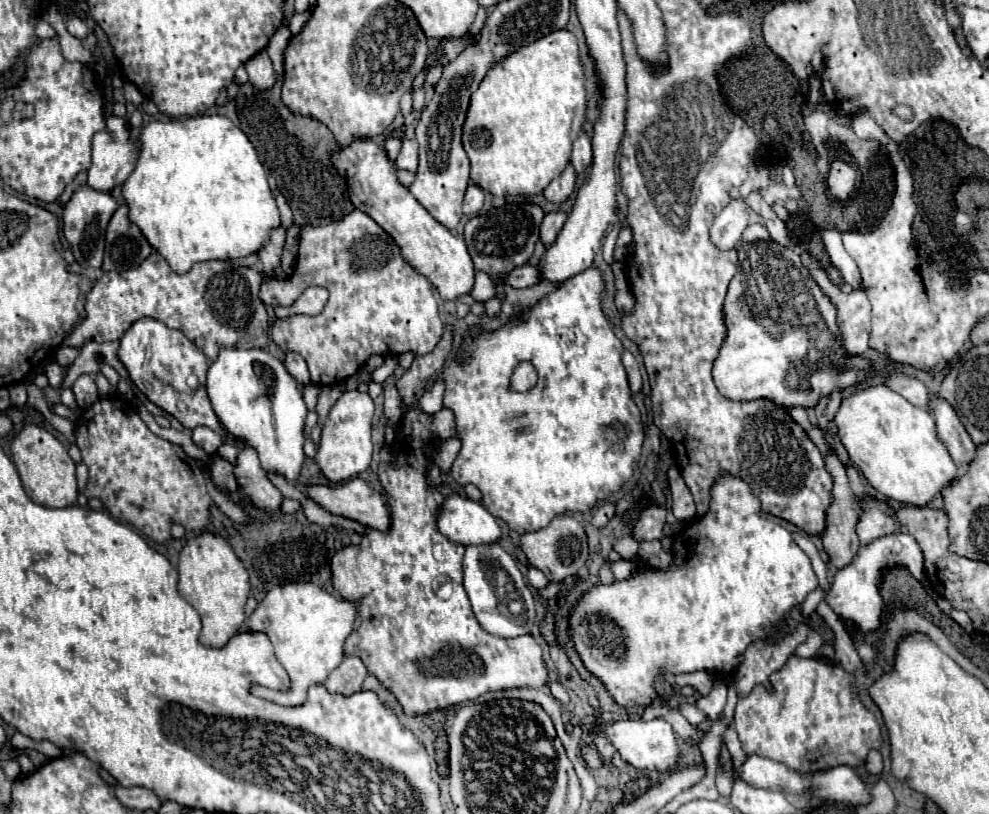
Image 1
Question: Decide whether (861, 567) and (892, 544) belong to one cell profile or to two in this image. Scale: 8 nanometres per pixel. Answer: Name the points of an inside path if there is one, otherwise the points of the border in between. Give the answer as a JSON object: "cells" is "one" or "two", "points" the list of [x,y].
{"cells":"one","points":[[876,551]]}

